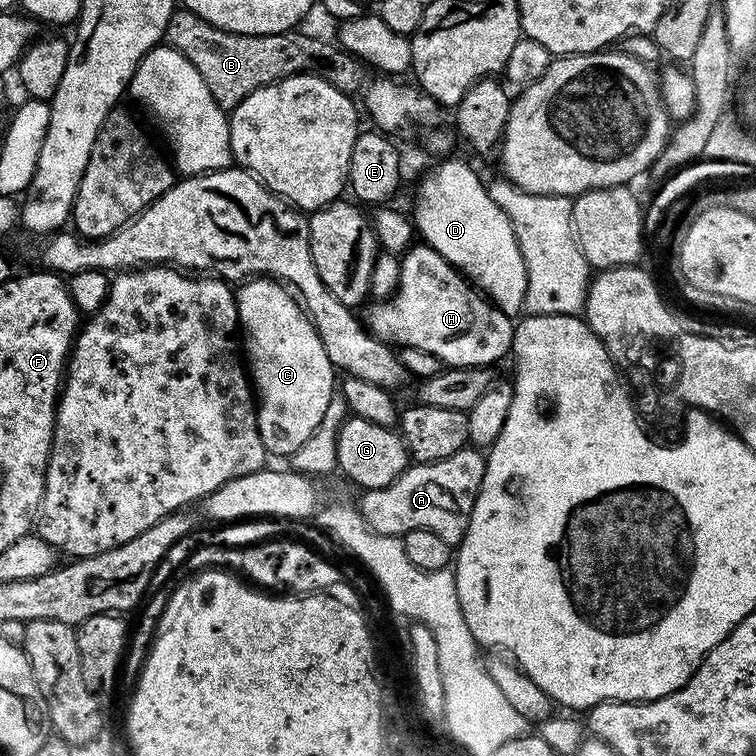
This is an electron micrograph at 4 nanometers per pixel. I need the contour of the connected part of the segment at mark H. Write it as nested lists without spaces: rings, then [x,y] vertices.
[[[423,242],[413,243],[400,261],[400,282],[389,299],[373,303],[366,316],[366,324],[377,340],[400,348],[416,347],[420,351],[439,356],[445,366],[458,368],[483,368],[495,365],[495,360],[507,357],[512,350],[514,320],[485,298],[469,281],[465,274],[455,268],[438,251]]]

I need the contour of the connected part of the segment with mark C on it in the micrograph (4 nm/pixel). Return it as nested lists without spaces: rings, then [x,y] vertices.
[[[249,278],[235,289],[234,295],[241,326],[242,346],[257,397],[259,434],[262,436],[264,449],[271,457],[291,457],[322,422],[328,402],[336,392],[333,380],[336,369],[330,362],[329,355],[322,346],[321,336],[317,334],[316,327],[307,316],[301,301],[280,281],[271,278]]]

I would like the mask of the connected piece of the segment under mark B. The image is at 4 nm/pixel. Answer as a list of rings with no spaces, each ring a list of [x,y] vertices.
[[[187,10],[173,12],[164,31],[167,43],[177,48],[192,63],[194,70],[202,74],[206,90],[218,102],[218,106],[231,110],[262,86],[276,84],[291,76],[310,75],[330,82],[340,92],[360,94],[369,83],[369,69],[363,60],[350,55],[335,43],[327,44],[316,36],[304,36],[300,30],[278,34],[238,34],[227,32]]]

